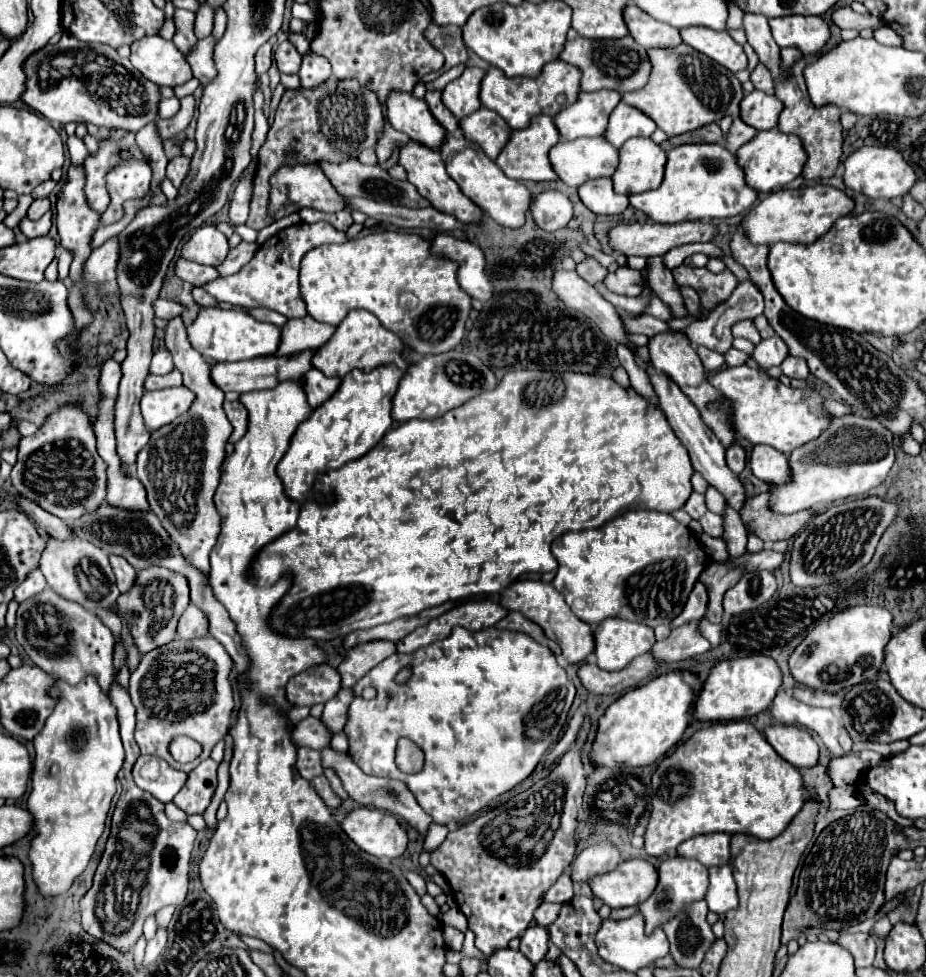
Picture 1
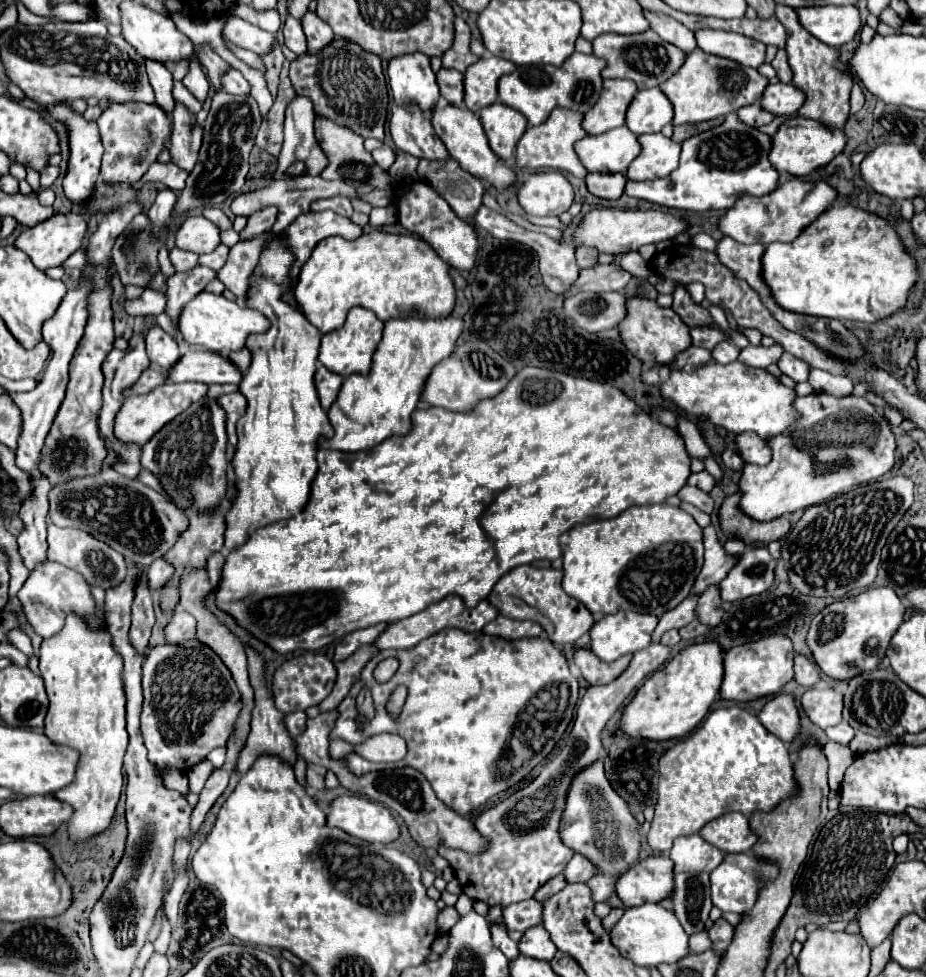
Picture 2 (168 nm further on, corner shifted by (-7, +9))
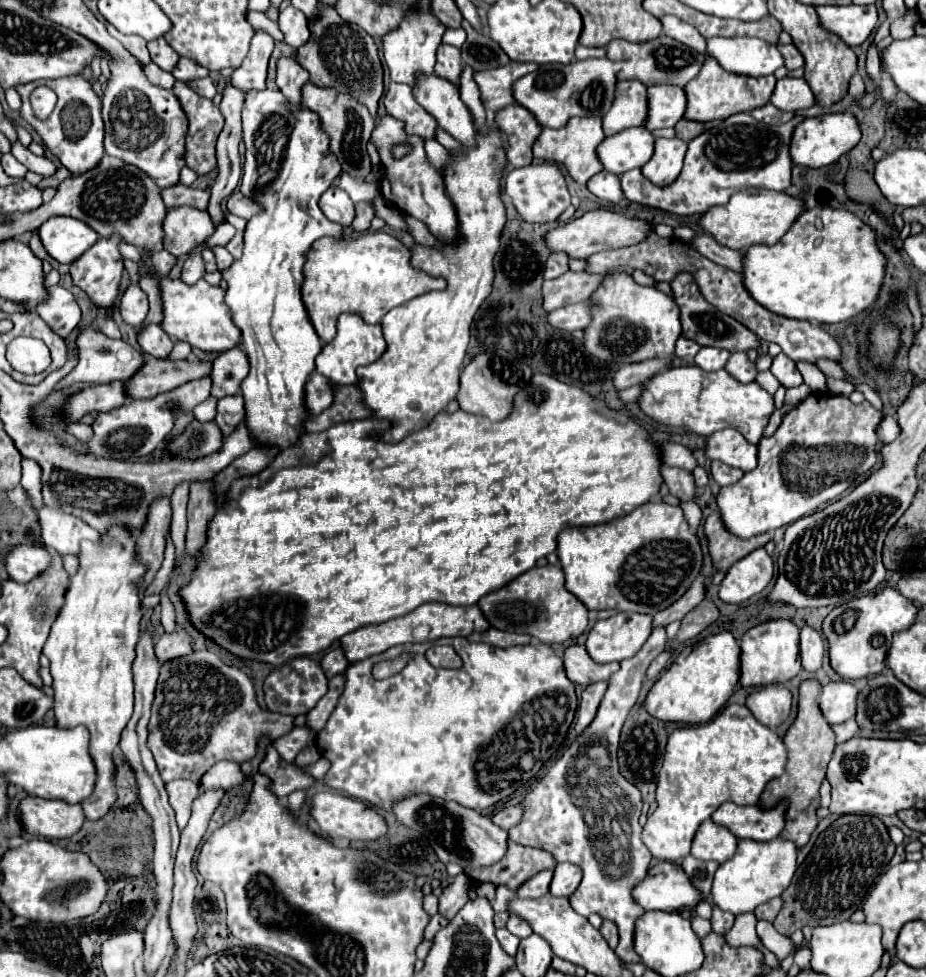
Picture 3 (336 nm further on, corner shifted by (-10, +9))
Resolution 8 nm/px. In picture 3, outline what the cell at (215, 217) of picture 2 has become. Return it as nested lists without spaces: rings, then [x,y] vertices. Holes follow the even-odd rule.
[[[175,184],[171,188],[161,190],[163,202],[167,208],[177,208],[177,206],[193,206],[199,210],[205,210],[209,204],[209,190],[201,188],[187,188],[183,184]]]

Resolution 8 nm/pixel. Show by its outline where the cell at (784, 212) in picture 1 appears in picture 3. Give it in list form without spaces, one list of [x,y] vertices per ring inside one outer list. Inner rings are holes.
[[[743,190],[735,192],[731,200],[725,206],[713,206],[711,210],[703,212],[699,218],[699,226],[707,230],[719,244],[743,250],[755,244],[775,244],[795,222],[795,218],[803,212],[803,202],[797,198],[791,198],[783,192],[771,192],[771,190]]]

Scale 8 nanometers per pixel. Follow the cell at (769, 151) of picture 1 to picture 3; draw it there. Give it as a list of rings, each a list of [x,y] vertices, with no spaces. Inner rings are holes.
[[[851,112],[841,114],[825,114],[815,118],[805,118],[793,132],[791,140],[791,158],[799,166],[807,168],[823,168],[839,160],[841,154],[847,154],[861,140],[861,130],[857,118]]]

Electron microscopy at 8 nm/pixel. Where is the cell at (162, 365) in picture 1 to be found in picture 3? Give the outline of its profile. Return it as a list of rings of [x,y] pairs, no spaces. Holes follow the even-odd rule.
[[[149,324],[149,326],[141,328],[137,332],[137,342],[139,342],[141,350],[153,358],[167,358],[173,348],[171,338],[157,324]]]

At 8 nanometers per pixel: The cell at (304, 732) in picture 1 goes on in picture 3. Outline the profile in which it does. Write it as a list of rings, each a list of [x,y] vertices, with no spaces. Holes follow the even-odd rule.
[[[201,650],[161,664],[147,746],[155,756],[163,782],[185,778],[199,784],[201,776],[215,762],[249,762],[257,756],[261,738],[275,740],[291,728],[291,716],[275,714],[259,706],[253,682],[245,672]]]

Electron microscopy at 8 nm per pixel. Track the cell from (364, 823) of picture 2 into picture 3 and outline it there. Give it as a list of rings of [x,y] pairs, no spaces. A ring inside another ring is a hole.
[[[317,792],[311,798],[311,816],[319,824],[319,830],[329,838],[345,838],[345,840],[377,840],[387,832],[385,820],[367,804],[355,798],[347,798],[337,792]]]

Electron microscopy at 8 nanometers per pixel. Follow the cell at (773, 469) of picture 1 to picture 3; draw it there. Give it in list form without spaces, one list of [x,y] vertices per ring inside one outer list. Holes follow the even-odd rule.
[[[717,430],[705,438],[705,456],[727,466],[749,472],[757,466],[757,446],[747,442],[737,430]]]

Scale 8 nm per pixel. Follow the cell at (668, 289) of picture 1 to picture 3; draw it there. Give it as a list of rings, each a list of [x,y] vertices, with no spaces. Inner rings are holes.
[[[677,274],[671,280],[671,290],[673,290],[673,300],[677,302],[679,310],[681,310],[681,330],[683,336],[699,342],[699,346],[713,346],[713,348],[721,348],[721,350],[729,350],[729,352],[747,352],[751,348],[761,348],[761,342],[757,338],[757,334],[751,334],[751,330],[747,330],[745,326],[741,326],[741,322],[737,322],[735,318],[727,316],[723,318],[723,314],[719,310],[715,310],[715,306],[707,304],[707,300],[701,296],[697,282],[691,278],[691,274]]]

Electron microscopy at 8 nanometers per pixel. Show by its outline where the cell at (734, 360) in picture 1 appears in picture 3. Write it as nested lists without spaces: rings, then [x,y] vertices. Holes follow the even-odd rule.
[[[701,348],[695,356],[695,364],[701,368],[701,370],[707,370],[707,372],[715,372],[715,370],[721,370],[725,366],[729,358],[729,352],[727,350],[719,350],[719,348]]]

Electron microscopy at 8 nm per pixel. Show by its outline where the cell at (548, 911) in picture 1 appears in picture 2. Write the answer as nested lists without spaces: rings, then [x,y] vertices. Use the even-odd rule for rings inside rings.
[[[524,900],[524,902],[516,902],[508,908],[504,908],[504,922],[510,930],[528,930],[536,924],[540,924],[544,912],[544,904],[538,900]]]

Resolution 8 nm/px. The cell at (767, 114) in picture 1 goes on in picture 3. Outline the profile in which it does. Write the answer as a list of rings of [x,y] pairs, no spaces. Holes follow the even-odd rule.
[[[781,78],[777,80],[771,104],[775,104],[779,110],[797,112],[815,106],[815,94],[805,78]]]

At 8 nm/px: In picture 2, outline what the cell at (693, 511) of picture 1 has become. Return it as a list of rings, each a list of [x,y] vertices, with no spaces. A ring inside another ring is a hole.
[[[698,472],[698,474],[692,474],[692,476],[688,478],[688,484],[696,486],[696,488],[700,488],[700,490],[704,490],[704,492],[712,492],[712,488],[716,486],[714,478],[712,478],[708,472]]]

